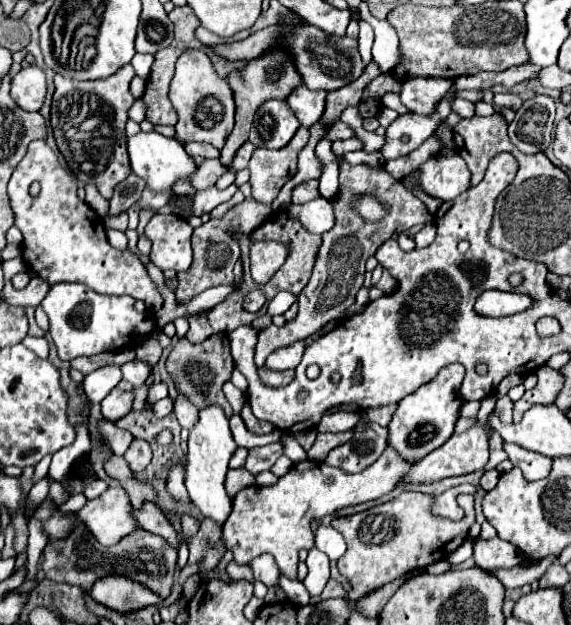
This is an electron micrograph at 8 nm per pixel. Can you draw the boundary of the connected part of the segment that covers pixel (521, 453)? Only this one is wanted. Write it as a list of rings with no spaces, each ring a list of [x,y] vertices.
[[[503,442],[503,448],[509,456],[509,460],[519,466],[525,474],[525,478],[529,480],[541,480],[549,474],[551,470],[551,458],[545,458],[543,454],[537,454],[537,452],[531,452],[519,444],[509,444],[509,442]]]

